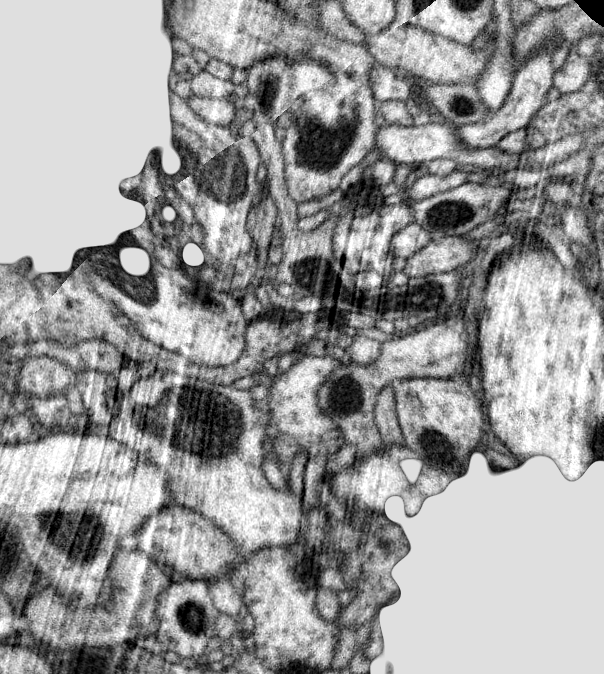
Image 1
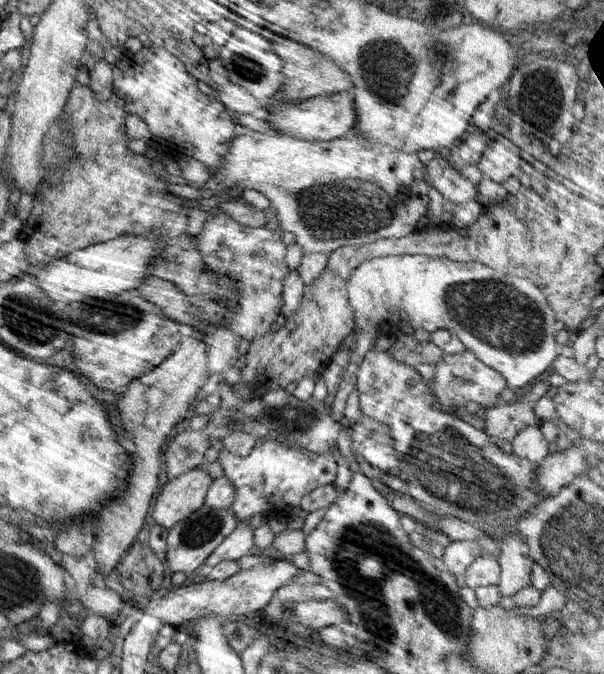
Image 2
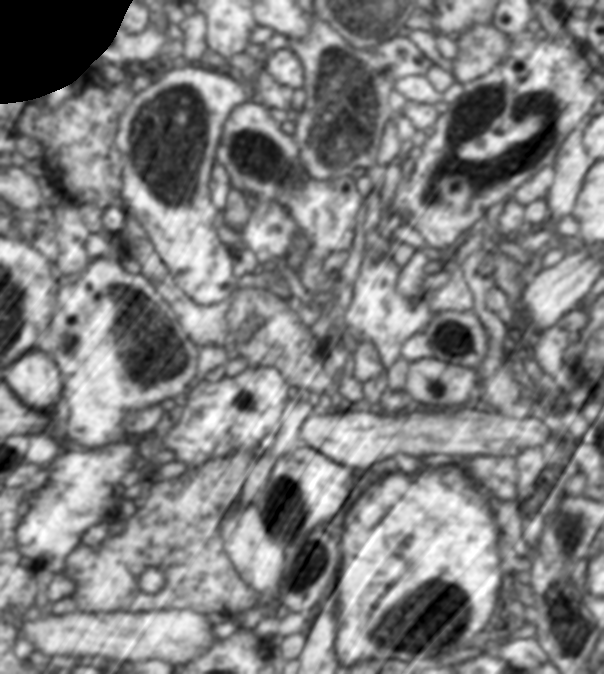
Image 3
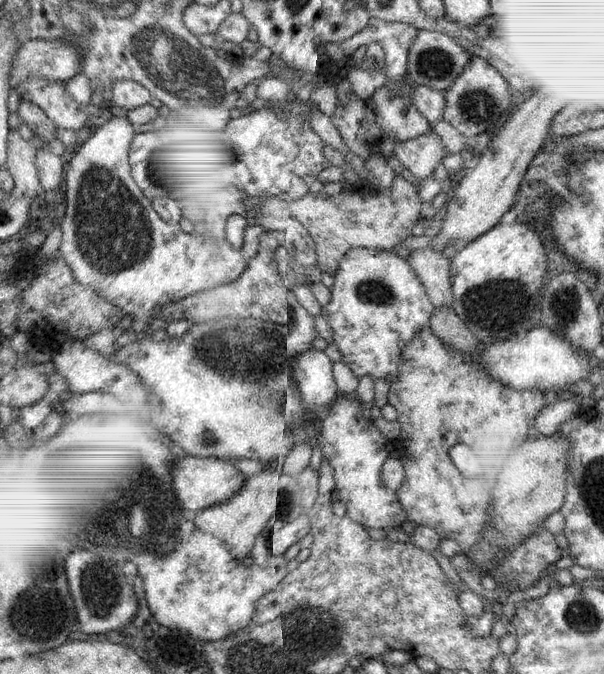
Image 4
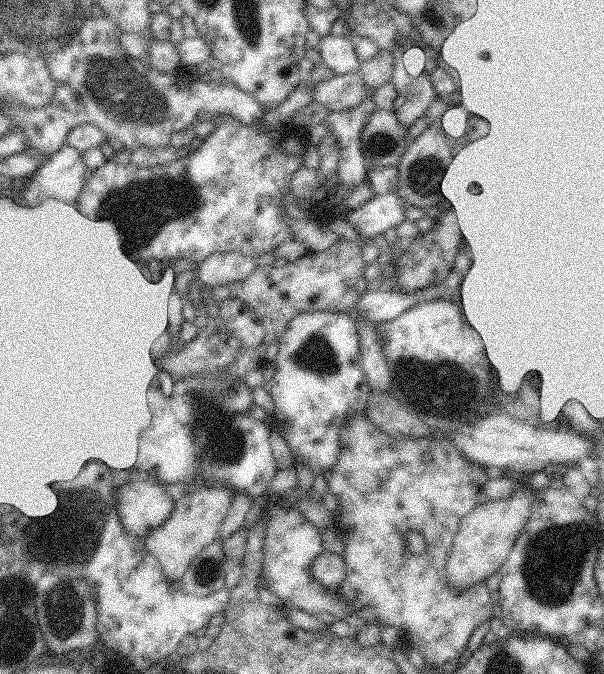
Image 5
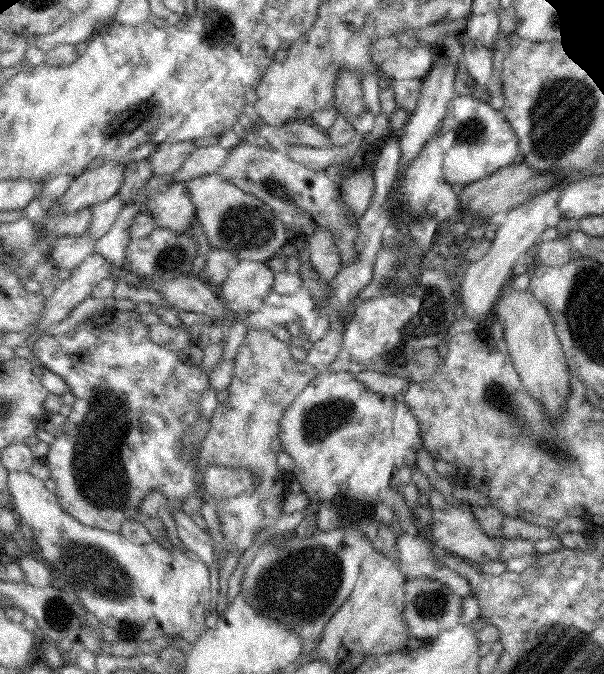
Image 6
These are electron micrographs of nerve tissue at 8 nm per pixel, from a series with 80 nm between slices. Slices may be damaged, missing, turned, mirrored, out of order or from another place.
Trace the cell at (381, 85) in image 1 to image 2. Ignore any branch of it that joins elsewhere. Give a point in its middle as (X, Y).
(316, 613)

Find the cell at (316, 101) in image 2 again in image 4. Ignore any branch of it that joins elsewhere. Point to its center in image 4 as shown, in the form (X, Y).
(199, 482)

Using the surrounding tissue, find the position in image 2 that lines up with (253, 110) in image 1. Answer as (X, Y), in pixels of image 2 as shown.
(436, 575)

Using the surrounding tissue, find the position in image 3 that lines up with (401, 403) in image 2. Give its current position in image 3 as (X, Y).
(292, 199)

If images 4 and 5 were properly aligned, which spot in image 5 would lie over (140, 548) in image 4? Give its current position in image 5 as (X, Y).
(98, 577)

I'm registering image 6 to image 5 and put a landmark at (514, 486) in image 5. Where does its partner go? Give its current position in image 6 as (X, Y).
(512, 311)

